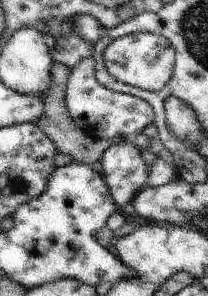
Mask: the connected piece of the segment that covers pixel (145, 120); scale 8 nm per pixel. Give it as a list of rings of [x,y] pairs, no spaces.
[[[92,55],[73,66],[65,84],[65,106],[69,116],[80,130],[90,137],[101,139],[115,136],[137,136],[155,120],[153,108],[134,95],[112,91],[97,82],[95,78],[96,61]]]

